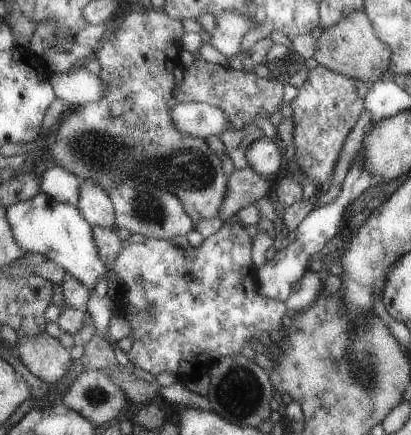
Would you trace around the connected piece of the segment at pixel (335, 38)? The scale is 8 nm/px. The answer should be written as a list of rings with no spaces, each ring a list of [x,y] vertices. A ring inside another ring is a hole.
[[[359,10],[321,33],[316,40],[314,58],[319,65],[340,72],[347,78],[376,83],[389,71],[392,48],[375,32],[370,16],[364,10]]]

